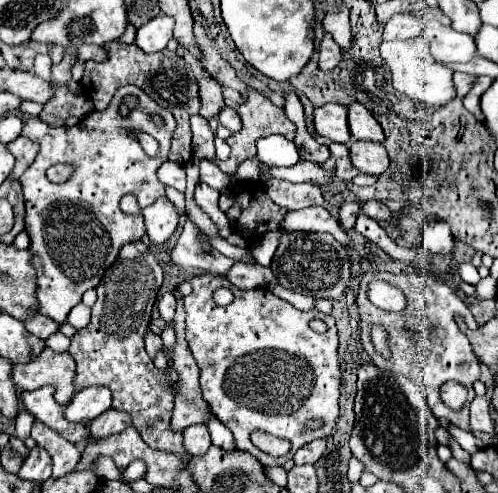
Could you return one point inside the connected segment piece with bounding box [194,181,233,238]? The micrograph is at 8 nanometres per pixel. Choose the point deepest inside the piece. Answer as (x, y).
(206, 197)

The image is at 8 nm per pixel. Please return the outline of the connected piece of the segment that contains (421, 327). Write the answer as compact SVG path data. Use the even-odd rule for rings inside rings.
M368 271L362 275L360 279L360 289L356 295L356 303L358 303L358 313L360 313L360 329L362 329L362 345L364 351L370 355L372 363L378 365L380 369L388 369L388 371L396 371L396 373L404 373L410 375L412 381L422 387L422 391L428 397L428 405L432 409L432 413L440 419L448 419L450 423L454 423L456 427L468 431L468 405L474 399L474 389L472 383L480 379L480 361L472 351L472 345L468 341L468 337L458 329L458 325L454 323L454 315L462 313L466 323L472 325L472 329L478 327L472 311L466 307L466 303L440 279L436 279L434 275L418 275L418 273L410 273L410 275L394 275L394 273L376 273L376 271ZM372 279L382 279L388 281L390 285L398 287L400 291L404 291L406 299L408 299L408 307L402 313L384 313L378 307L372 307L372 303L366 297L366 287L368 281ZM372 323L380 323L386 325L388 333L390 333L390 347L392 347L392 357L390 359L382 359L376 357L374 349L372 349L372 341L370 341L370 325ZM446 381L460 381L468 387L468 403L460 409L460 411L452 411L448 409L442 399L440 399L440 385Z

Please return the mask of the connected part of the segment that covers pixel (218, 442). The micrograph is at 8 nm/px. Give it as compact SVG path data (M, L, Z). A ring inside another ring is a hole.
M214 415L212 419L206 423L212 435L212 445L224 449L224 451L236 451L236 443L234 443L234 435L232 431L228 431L228 427L224 427Z

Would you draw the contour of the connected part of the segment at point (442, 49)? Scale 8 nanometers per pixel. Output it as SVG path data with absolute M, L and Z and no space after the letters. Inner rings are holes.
M436 19L428 21L422 35L428 39L434 59L440 59L440 63L446 63L446 67L448 63L466 63L476 55L476 43L472 35L444 27Z

